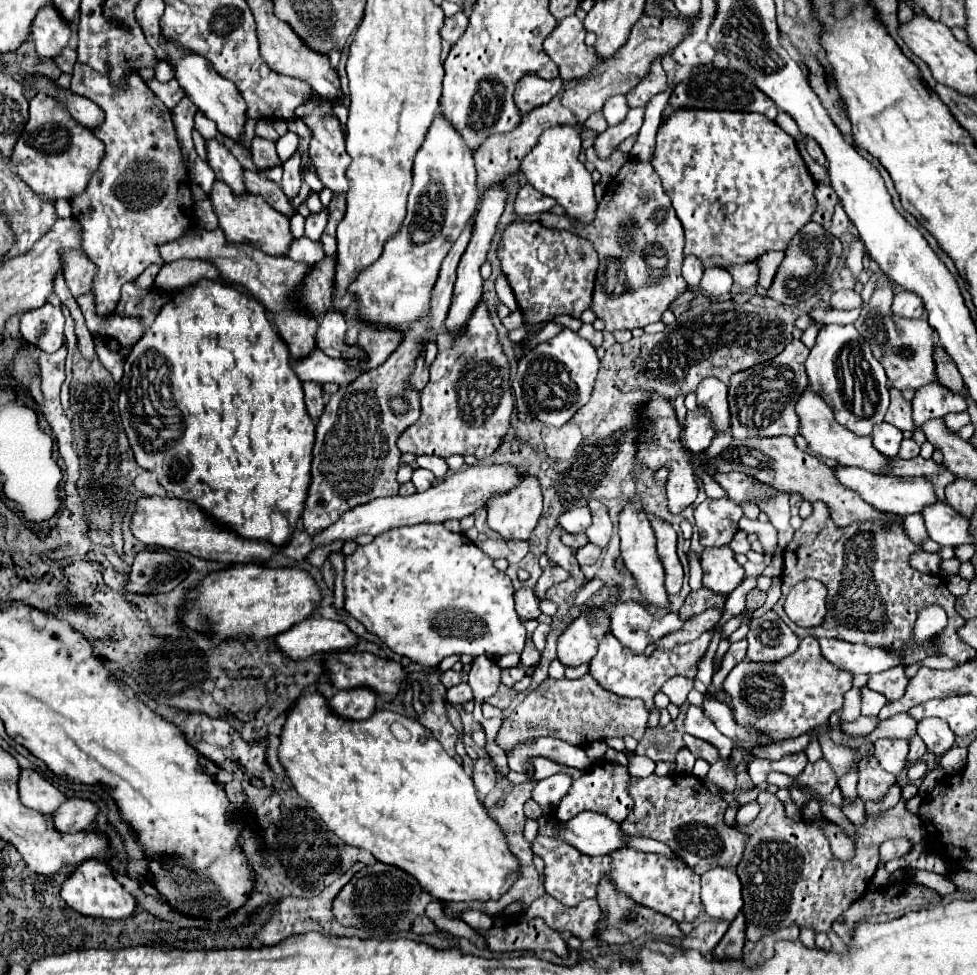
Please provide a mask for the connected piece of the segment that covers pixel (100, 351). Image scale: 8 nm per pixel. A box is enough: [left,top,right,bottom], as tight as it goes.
[95,342,125,387]

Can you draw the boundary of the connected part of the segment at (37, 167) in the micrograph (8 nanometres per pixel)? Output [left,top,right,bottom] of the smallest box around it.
[11,94,105,202]

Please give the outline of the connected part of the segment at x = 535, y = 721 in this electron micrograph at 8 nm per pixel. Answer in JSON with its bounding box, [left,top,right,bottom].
[495,674,649,748]

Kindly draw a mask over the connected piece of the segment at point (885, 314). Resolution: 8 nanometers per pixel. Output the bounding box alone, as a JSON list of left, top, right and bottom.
[855,286,937,390]

